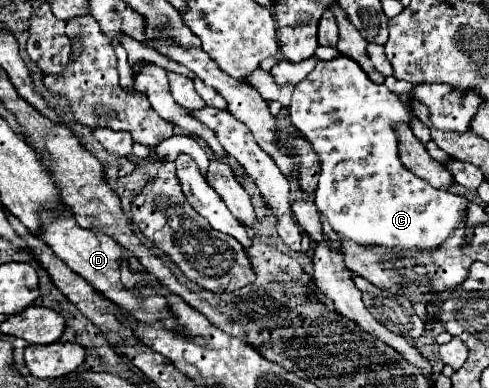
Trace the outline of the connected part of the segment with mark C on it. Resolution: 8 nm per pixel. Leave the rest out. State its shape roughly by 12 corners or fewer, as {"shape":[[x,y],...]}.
{"shape":[[351,58],[295,84],[315,204],[363,246],[437,248],[465,196],[397,154],[411,112]]}

